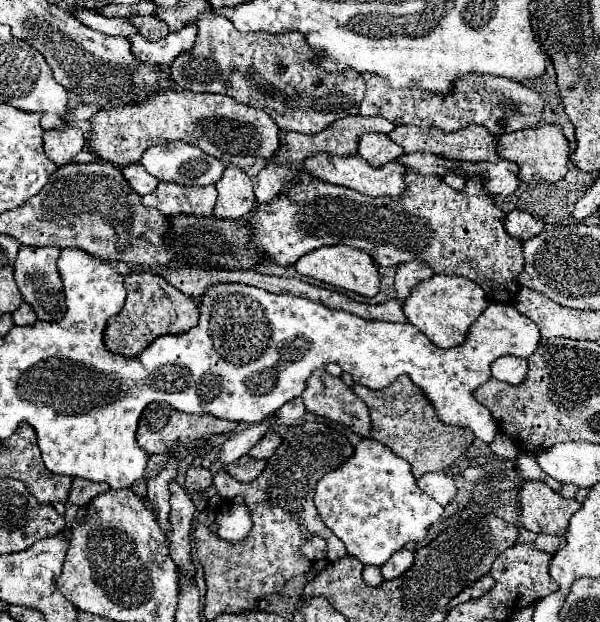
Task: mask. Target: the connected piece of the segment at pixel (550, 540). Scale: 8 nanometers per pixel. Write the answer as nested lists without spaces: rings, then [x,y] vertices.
[[[538,534],[538,538],[536,538],[536,546],[540,546],[540,550],[544,550],[544,552],[548,552],[548,554],[558,552],[564,544],[566,544],[566,538],[564,538],[564,536]]]

